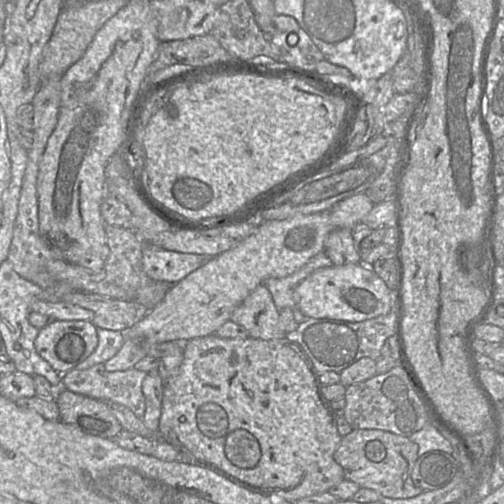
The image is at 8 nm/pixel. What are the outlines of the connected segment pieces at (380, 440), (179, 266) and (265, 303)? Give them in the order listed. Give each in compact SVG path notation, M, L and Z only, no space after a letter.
M353 429L342 437L334 453L335 461L343 468L345 479L391 499L408 499L423 493L412 480L418 457L418 445L409 437L378 429Z
M144 243L142 254L144 273L155 281L166 281L171 284L183 280L216 257L165 250L149 243Z
M264 283L234 310L230 320L243 326L256 339L275 340L287 337L280 326L280 312Z

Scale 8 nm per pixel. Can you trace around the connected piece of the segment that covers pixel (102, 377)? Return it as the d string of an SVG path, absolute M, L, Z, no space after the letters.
M99 363L85 370L72 369L62 374L61 388L95 400L123 405L130 409L137 417L143 418L145 413L145 397L142 391L142 383L146 375L146 372L135 368L108 372L104 368L104 363Z

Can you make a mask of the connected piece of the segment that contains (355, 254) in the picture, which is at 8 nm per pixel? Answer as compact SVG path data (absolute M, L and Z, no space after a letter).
M341 228L328 234L324 244L324 252L331 259L333 265L361 263L360 253L354 246L352 231L352 229Z

